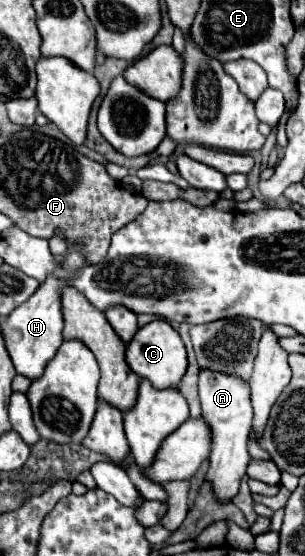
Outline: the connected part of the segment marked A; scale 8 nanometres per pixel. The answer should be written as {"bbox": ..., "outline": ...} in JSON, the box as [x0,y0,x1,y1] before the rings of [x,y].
{"bbox":[199,369,253,501],"outline":[[[201,369],[199,397],[201,397],[203,417],[209,421],[211,431],[213,431],[213,449],[209,457],[207,481],[213,483],[215,495],[221,501],[227,501],[227,499],[233,499],[233,495],[239,491],[239,481],[245,475],[247,463],[251,461],[249,451],[247,451],[247,437],[253,425],[251,387],[249,387],[249,381],[241,379],[239,375]]]}

